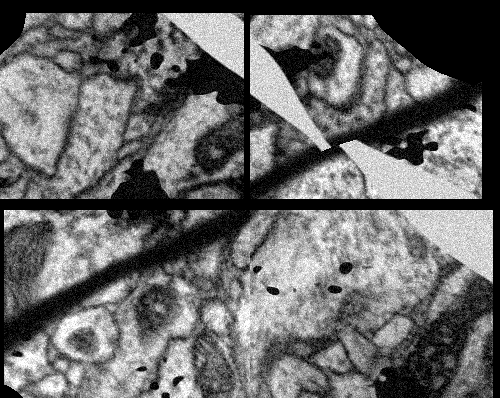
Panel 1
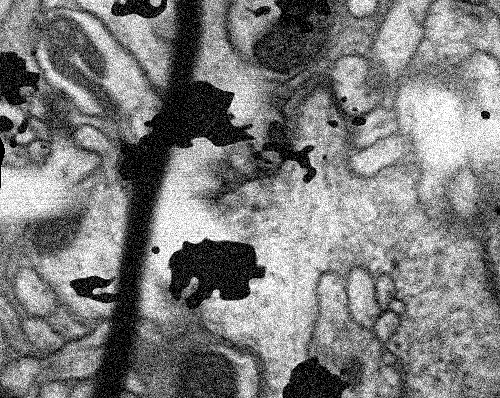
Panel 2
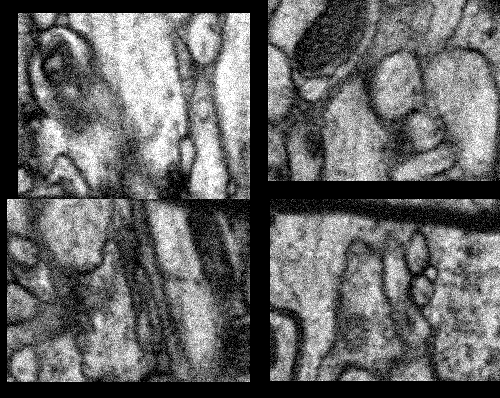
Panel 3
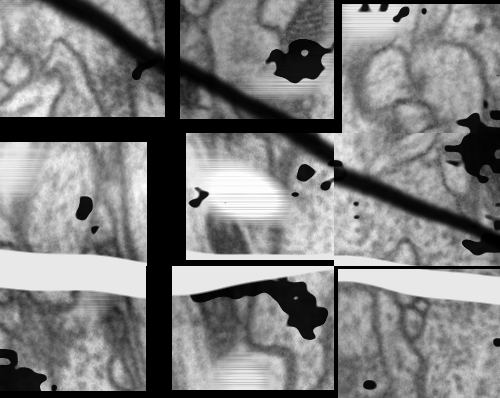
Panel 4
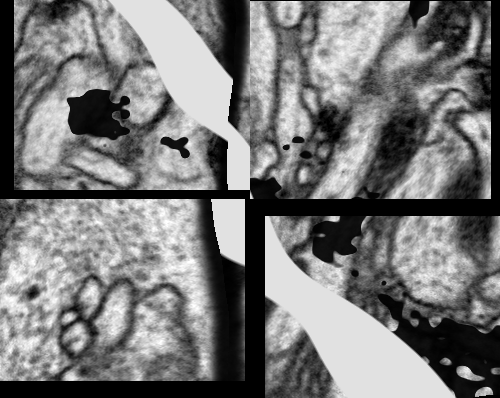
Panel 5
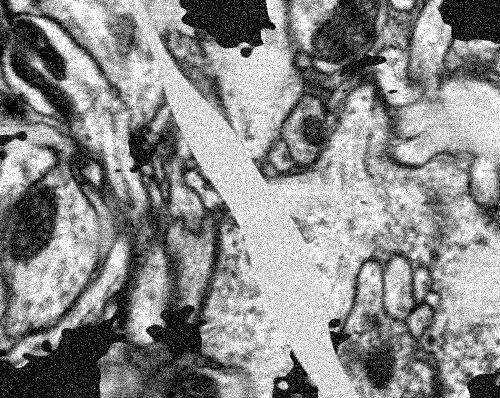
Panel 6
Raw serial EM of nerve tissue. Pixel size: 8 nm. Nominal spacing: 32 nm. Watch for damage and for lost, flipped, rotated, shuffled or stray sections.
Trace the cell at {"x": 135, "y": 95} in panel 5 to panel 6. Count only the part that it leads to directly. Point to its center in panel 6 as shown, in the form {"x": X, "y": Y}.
{"x": 390, "y": 68}

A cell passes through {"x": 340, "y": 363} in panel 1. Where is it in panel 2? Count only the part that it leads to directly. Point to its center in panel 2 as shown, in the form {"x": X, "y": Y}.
{"x": 381, "y": 123}

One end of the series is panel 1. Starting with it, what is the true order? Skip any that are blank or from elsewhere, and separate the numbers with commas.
1, 4, 3, 5, 2, 6

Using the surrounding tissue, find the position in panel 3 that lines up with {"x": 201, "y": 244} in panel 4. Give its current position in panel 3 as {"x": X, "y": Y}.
{"x": 179, "y": 241}

